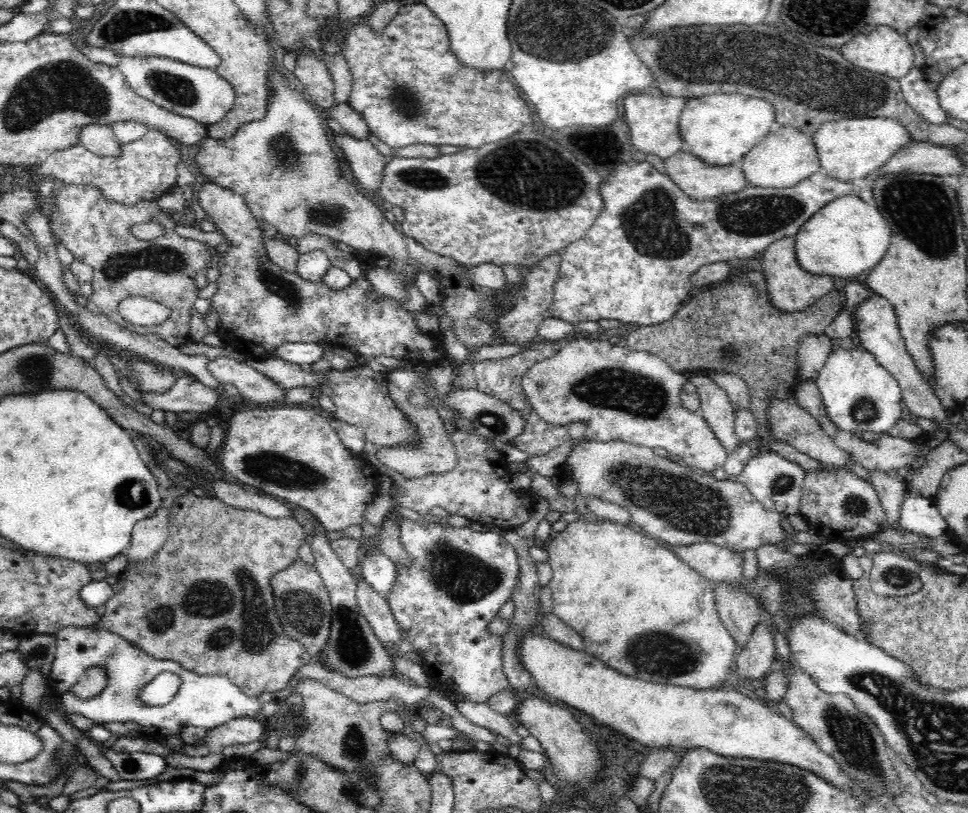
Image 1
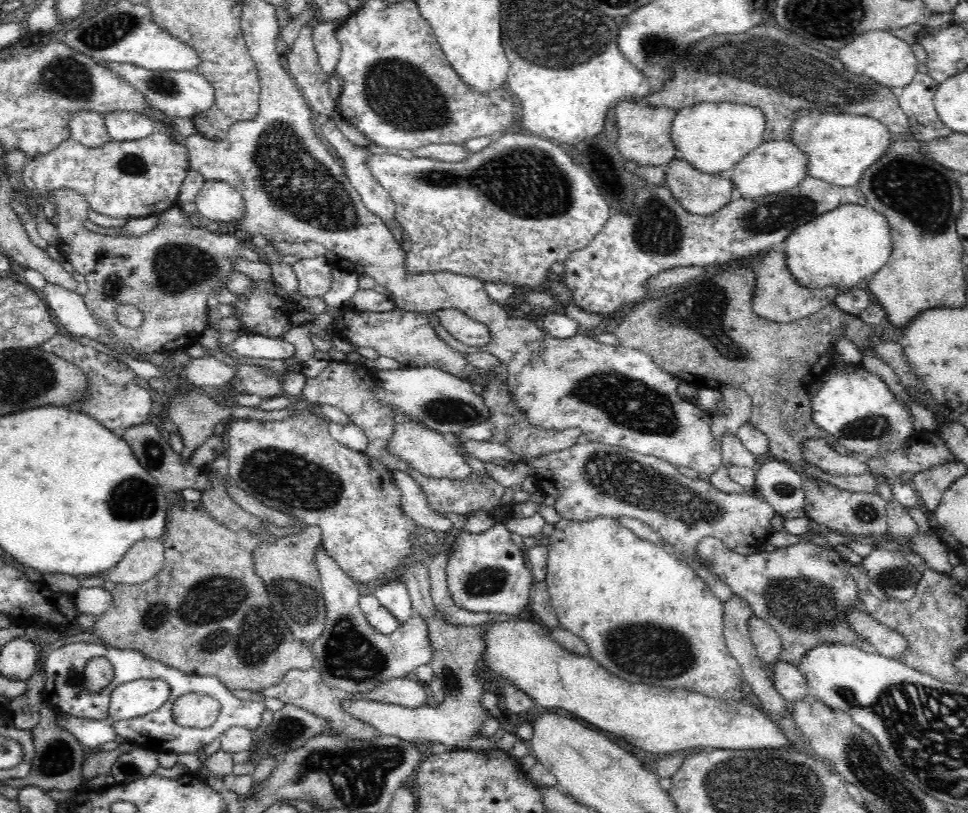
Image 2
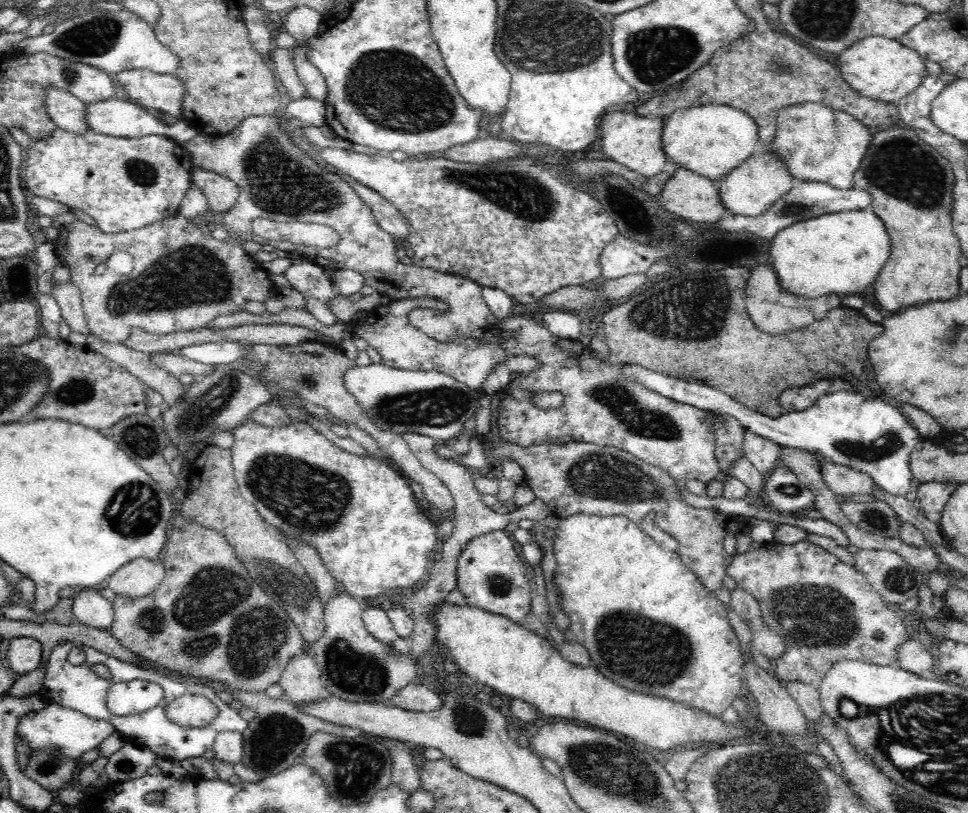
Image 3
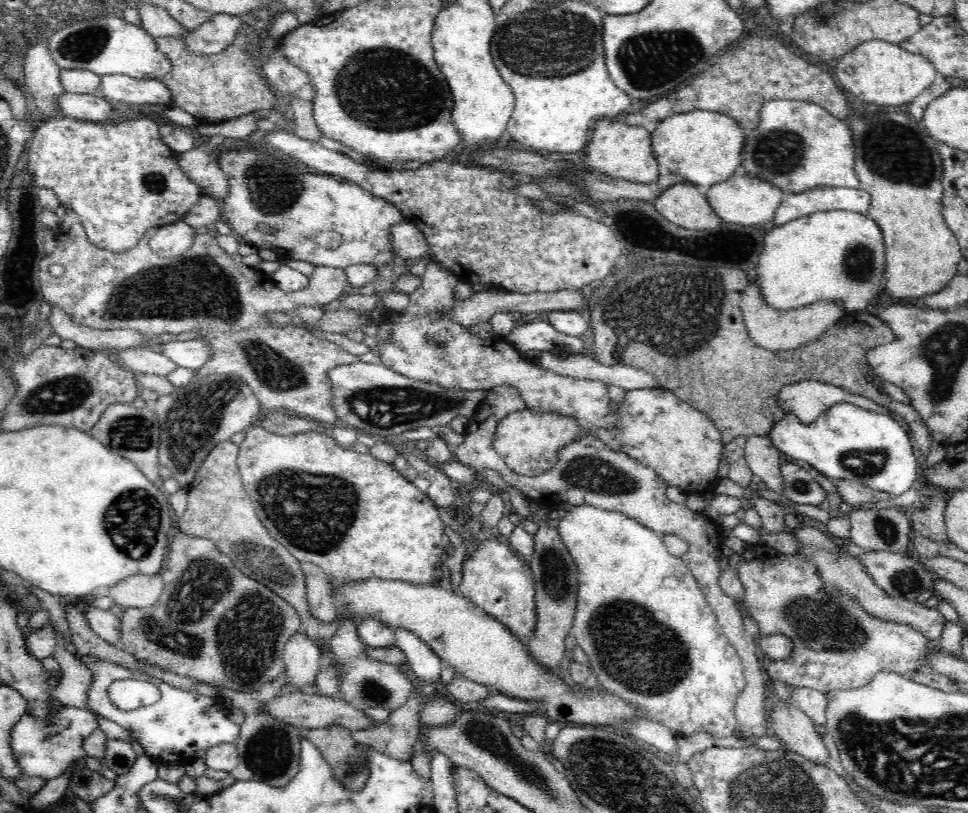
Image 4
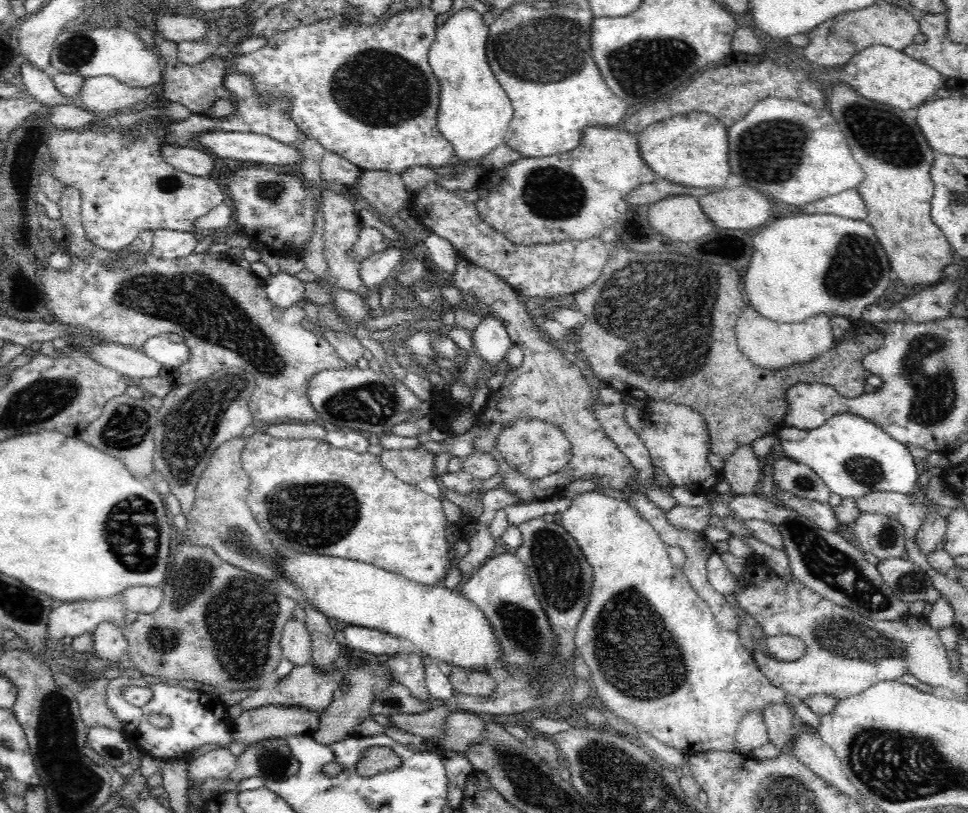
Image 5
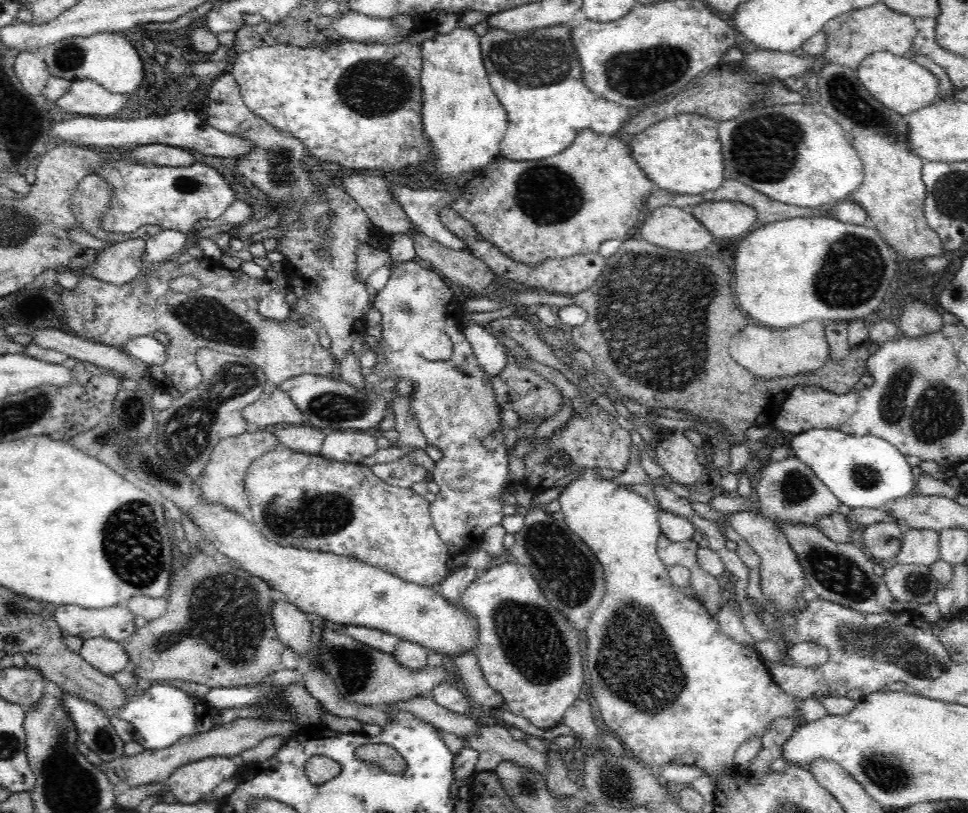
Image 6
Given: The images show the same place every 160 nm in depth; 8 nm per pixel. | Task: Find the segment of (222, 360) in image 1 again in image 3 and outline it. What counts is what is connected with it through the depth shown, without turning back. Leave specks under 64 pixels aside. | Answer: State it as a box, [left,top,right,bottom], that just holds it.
[151,352,214,382]

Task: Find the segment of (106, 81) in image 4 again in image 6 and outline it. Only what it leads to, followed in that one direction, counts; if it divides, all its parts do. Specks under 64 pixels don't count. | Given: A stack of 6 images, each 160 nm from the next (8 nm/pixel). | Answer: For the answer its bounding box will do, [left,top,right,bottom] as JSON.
[55,80,126,116]

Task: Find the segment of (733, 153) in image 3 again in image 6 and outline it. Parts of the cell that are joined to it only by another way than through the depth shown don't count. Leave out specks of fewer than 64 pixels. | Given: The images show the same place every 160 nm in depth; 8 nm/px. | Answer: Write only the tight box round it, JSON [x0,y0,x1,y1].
[629,114,726,194]

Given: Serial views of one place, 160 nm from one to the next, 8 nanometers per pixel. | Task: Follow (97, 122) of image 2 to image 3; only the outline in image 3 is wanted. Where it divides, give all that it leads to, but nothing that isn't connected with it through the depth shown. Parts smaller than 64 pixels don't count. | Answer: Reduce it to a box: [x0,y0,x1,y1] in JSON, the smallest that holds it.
[45,88,90,133]

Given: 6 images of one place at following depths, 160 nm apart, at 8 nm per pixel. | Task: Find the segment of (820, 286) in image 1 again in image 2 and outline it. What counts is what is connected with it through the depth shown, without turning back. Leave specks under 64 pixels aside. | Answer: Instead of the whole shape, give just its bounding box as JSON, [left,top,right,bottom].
[751,248,840,323]

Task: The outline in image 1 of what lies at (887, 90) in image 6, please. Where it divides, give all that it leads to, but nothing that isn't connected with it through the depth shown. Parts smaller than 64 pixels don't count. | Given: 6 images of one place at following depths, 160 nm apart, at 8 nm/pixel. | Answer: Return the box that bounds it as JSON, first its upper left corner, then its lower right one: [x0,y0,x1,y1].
[840,26,915,81]

